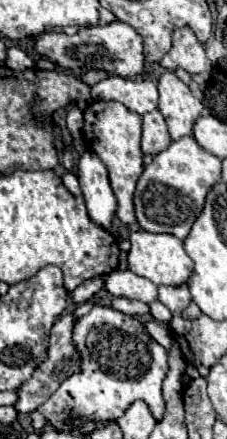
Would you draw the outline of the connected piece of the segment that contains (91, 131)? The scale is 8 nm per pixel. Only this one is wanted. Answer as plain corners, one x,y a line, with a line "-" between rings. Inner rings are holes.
91,102
87,110
83,112
85,124
83,124
83,134
87,140
89,150
93,150
103,164
107,166
111,188
117,198
117,218
123,224
133,224
135,222
135,210
133,210
133,192
137,178
143,172
143,152
141,152
141,116
137,112
127,110
119,102

